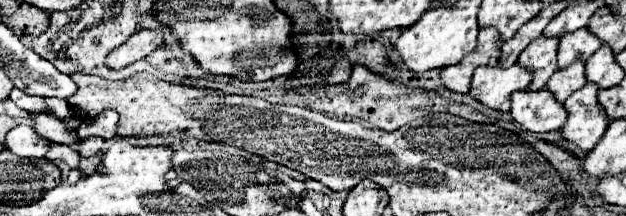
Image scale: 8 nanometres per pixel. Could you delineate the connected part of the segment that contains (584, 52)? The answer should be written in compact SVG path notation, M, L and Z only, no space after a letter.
M581 28L579 32L571 32L571 36L563 36L559 40L559 50L557 50L559 70L567 68L575 60L585 62L593 52L597 52L599 46L601 46L599 40L595 40L595 36L587 32L587 28Z

